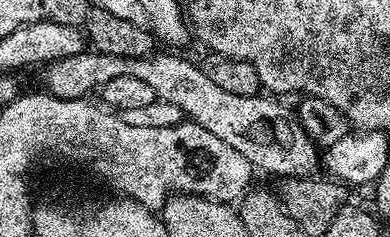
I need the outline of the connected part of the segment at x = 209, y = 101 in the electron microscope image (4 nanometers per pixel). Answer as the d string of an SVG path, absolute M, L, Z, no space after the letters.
M86 51L59 59L44 66L44 92L59 99L85 99L96 94L111 79L131 75L134 79L143 79L143 83L155 91L159 101L175 103L181 113L199 127L211 131L223 143L228 143L253 165L254 170L265 173L278 173L278 178L312 177L319 169L319 146L303 131L296 112L284 105L284 100L273 95L231 95L223 91L201 70L196 60L176 57L176 52L154 51L147 57L120 57L103 55L96 51Z

